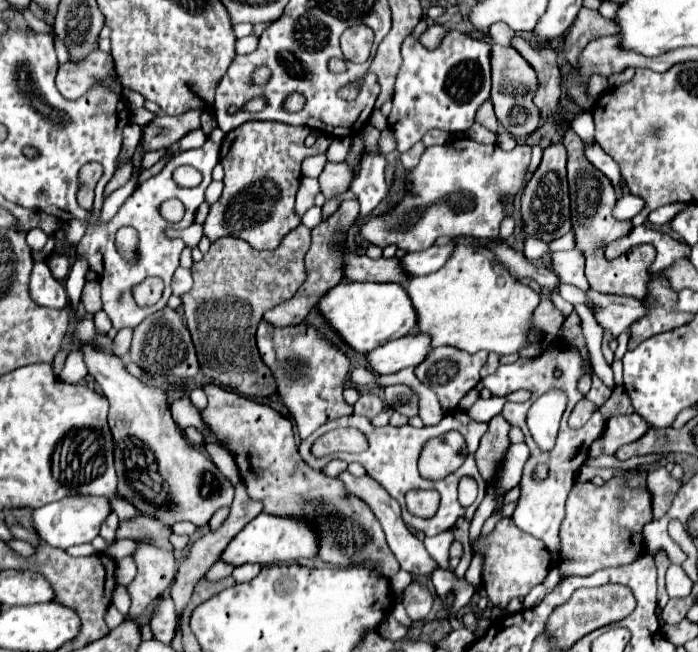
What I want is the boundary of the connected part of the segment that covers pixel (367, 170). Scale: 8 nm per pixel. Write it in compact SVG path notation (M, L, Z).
M368 156L360 168L358 178L350 186L350 190L360 200L360 214L356 218L356 226L366 214L370 214L378 206L378 202L388 192L388 184L384 180L384 166L386 160L382 160L382 156Z

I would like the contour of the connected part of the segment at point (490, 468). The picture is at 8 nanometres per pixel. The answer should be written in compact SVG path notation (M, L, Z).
M498 414L488 422L488 430L482 436L480 448L476 452L476 462L478 462L480 474L486 482L490 482L494 478L494 474L498 472L498 464L510 446L508 430L510 430L510 424L504 420L502 414Z

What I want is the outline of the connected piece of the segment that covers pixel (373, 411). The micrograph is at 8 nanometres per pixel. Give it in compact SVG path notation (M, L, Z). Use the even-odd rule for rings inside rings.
M364 392L358 402L354 404L354 414L358 416L366 416L368 420L372 420L374 416L378 416L384 410L384 402L380 396L372 394L372 392Z

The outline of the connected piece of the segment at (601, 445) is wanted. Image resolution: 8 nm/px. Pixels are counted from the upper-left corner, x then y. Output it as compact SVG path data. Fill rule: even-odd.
M636 412L612 416L608 420L608 428L606 428L604 436L590 446L590 458L614 454L620 446L642 438L646 434L646 430L648 430L648 424Z

